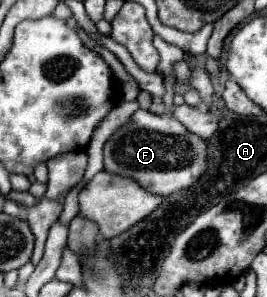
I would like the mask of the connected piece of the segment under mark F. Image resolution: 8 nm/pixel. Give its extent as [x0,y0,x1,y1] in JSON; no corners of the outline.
[104,109,208,195]

